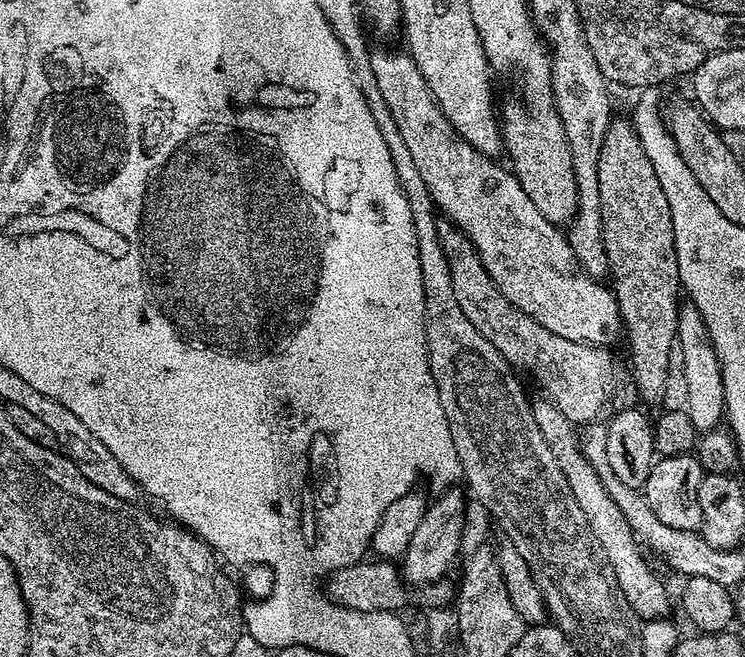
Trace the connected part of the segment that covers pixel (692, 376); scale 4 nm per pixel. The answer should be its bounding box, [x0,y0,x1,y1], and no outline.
[676,304,724,432]

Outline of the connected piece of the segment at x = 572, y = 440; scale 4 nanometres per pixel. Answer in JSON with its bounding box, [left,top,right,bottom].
[531,399,668,621]

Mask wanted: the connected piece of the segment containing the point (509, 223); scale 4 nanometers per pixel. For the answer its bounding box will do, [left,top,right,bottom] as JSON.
[369,48,622,346]

